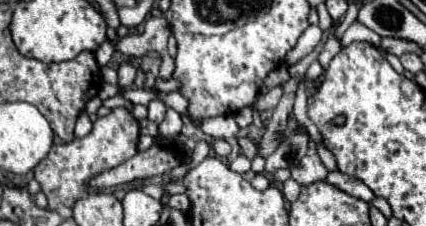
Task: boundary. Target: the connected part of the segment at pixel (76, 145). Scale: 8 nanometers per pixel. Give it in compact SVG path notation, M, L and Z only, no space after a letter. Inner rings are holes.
M113 108L111 114L107 114L105 118L97 118L93 130L85 138L75 138L69 144L53 146L49 154L35 168L35 180L41 184L41 190L49 200L47 208L55 210L57 204L73 206L75 202L67 200L83 198L87 192L85 182L89 178L93 178L99 172L111 170L137 154L137 140L139 140L139 122L135 120L133 110Z

